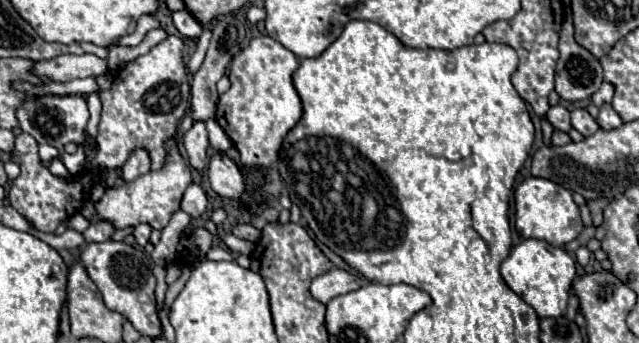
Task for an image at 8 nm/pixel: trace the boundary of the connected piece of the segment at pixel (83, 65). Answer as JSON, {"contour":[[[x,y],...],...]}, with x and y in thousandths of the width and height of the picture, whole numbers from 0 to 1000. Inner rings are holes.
{"contour":[[[100,157],[72,181],[56,181],[53,210],[66,227],[85,233],[85,239],[110,239],[116,227],[135,227],[135,222],[160,222],[169,210],[169,175],[153,169],[147,157]]]}

